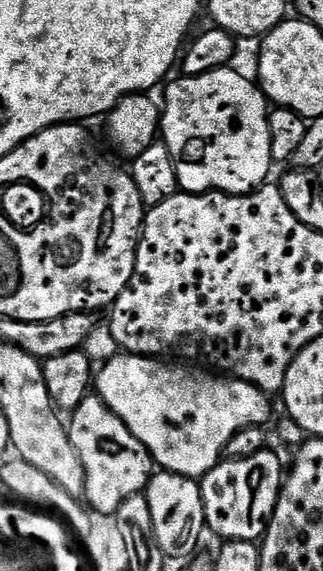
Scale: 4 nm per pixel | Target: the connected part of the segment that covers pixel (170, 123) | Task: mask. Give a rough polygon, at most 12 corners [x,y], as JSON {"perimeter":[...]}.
{"perimeter":[[233,69],[164,87],[184,193],[251,194],[271,103]]}

